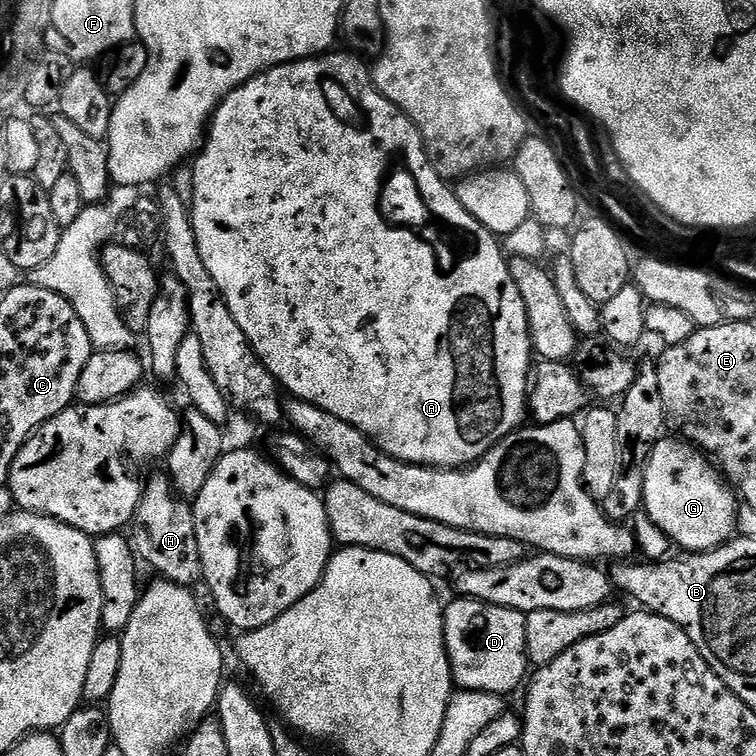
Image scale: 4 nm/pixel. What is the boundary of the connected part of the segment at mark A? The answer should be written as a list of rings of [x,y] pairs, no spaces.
[[[325,54],[314,56],[310,60],[296,60],[292,64],[280,64],[276,68],[266,70],[254,78],[247,80],[241,88],[234,89],[229,96],[216,108],[216,113],[206,129],[206,139],[195,157],[196,165],[190,169],[192,177],[192,202],[190,213],[194,226],[194,238],[198,238],[198,254],[202,254],[202,262],[206,262],[206,270],[210,270],[210,278],[218,282],[218,290],[230,306],[230,314],[234,314],[234,322],[242,326],[242,334],[250,338],[250,346],[258,354],[258,358],[270,370],[270,374],[278,377],[281,389],[292,391],[291,395],[298,400],[318,406],[334,418],[342,418],[342,422],[350,422],[363,436],[369,436],[383,452],[390,454],[396,460],[407,464],[420,464],[423,468],[466,468],[481,460],[490,449],[502,438],[506,438],[525,423],[530,412],[530,373],[534,368],[534,353],[532,351],[532,335],[528,329],[526,318],[526,302],[522,302],[522,294],[518,294],[518,286],[514,286],[514,278],[508,269],[509,261],[504,260],[504,252],[500,249],[501,241],[492,235],[482,222],[478,222],[458,202],[455,191],[446,183],[444,177],[436,173],[436,166],[424,148],[424,139],[412,124],[412,119],[398,106],[394,106],[376,89],[372,80],[369,65],[363,59],[352,54],[332,56]]]

